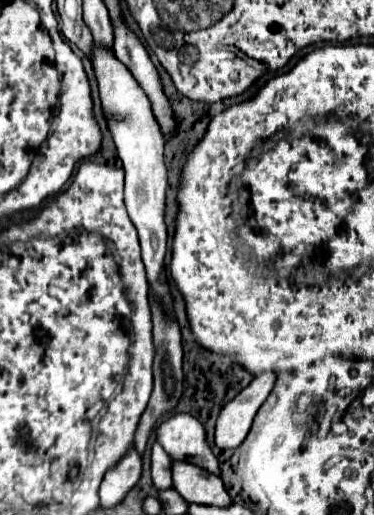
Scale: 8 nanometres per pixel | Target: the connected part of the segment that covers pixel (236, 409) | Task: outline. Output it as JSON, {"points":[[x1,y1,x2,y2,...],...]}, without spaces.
{"points":[[262,373,254,377,250,385,244,387,234,397,234,401,228,401,222,407,214,431,214,443,220,449,234,449,244,441,252,425,252,419,260,409,260,405,266,401,268,393,272,391,274,381,276,381,274,373]]}

